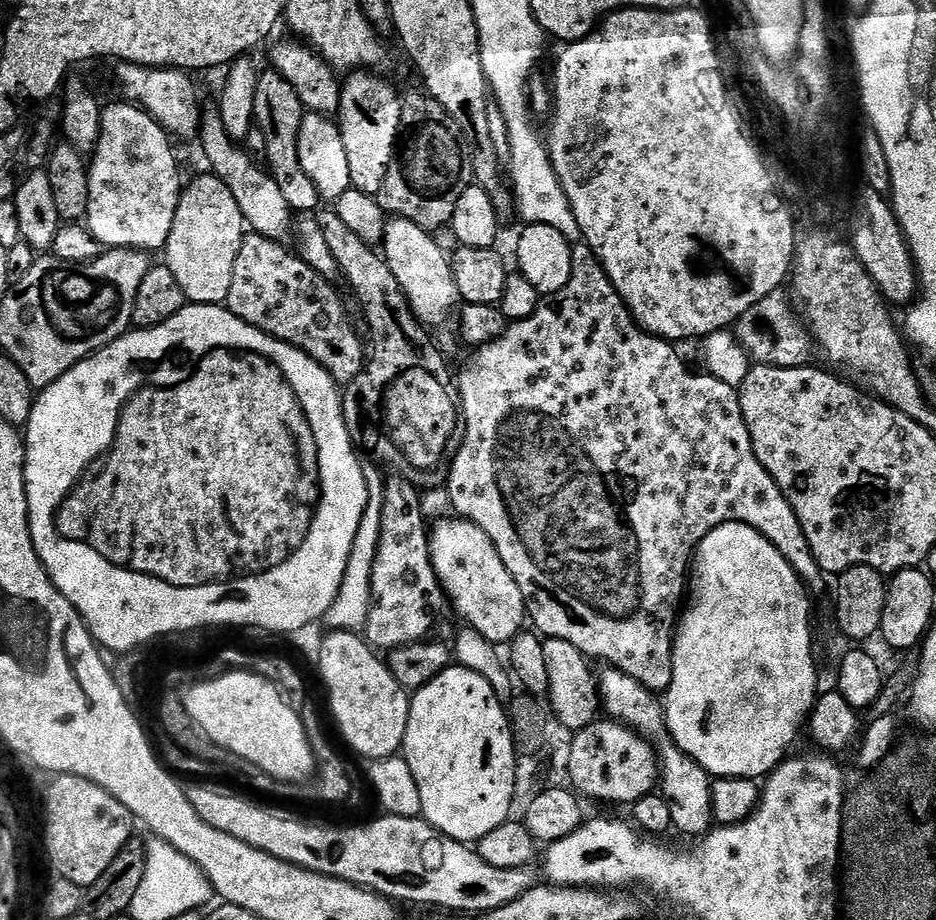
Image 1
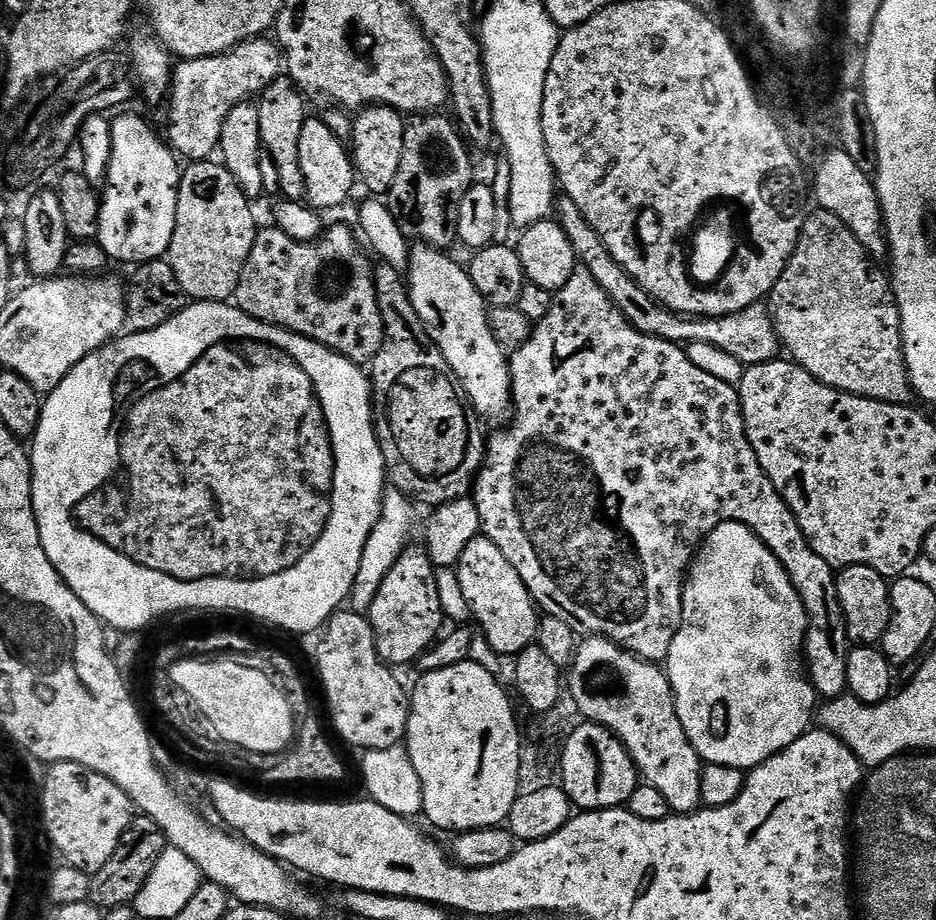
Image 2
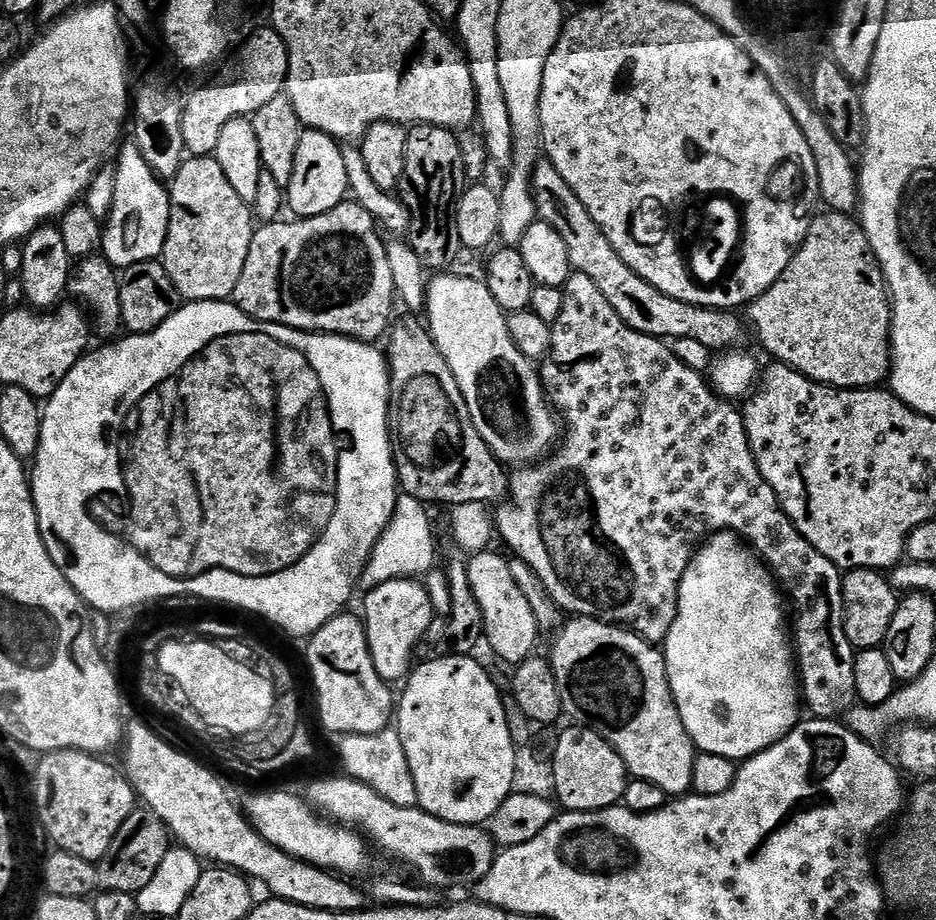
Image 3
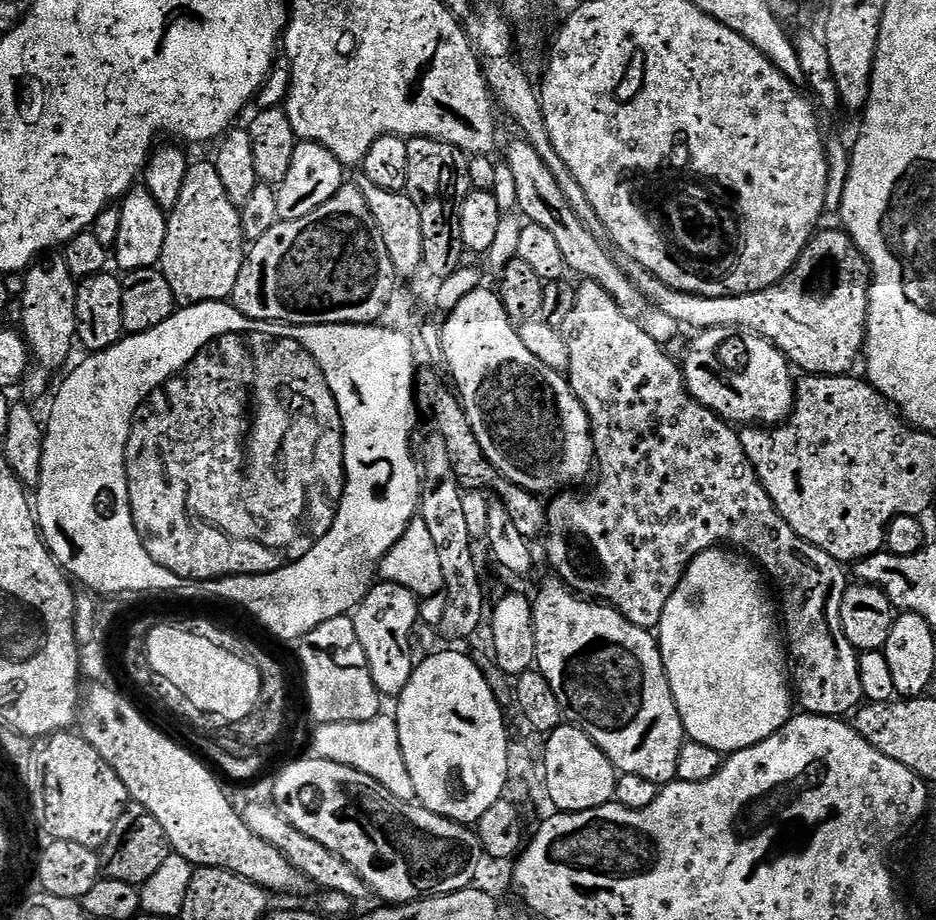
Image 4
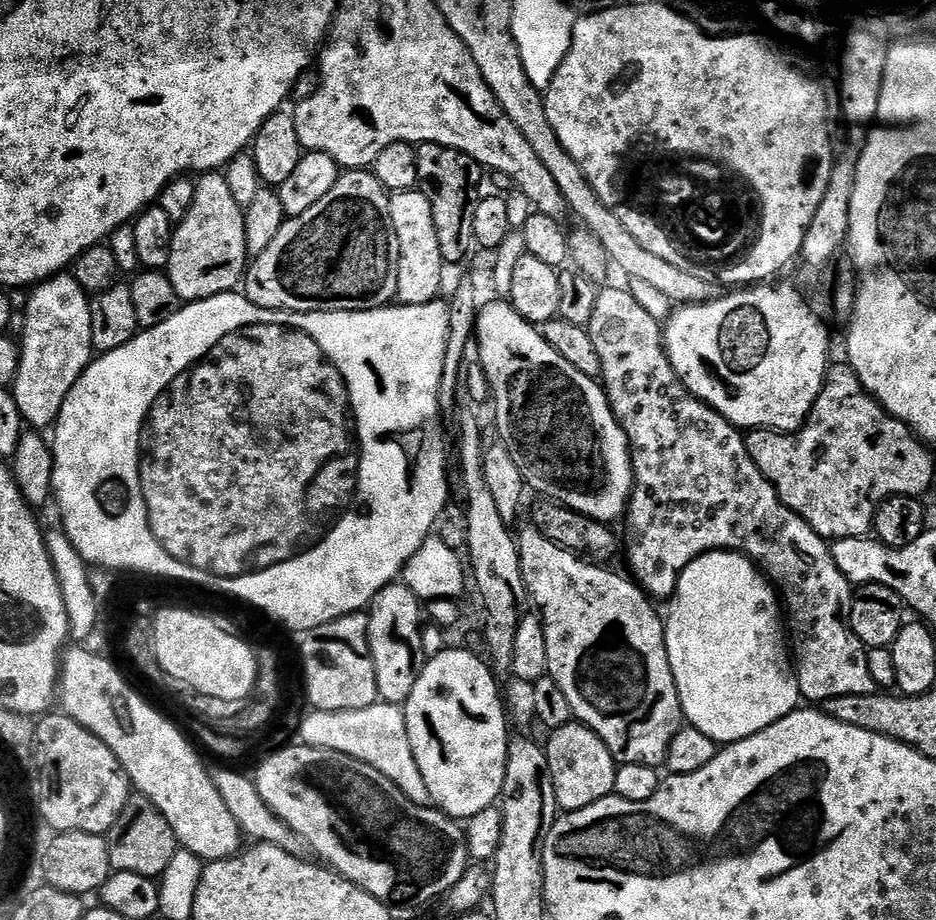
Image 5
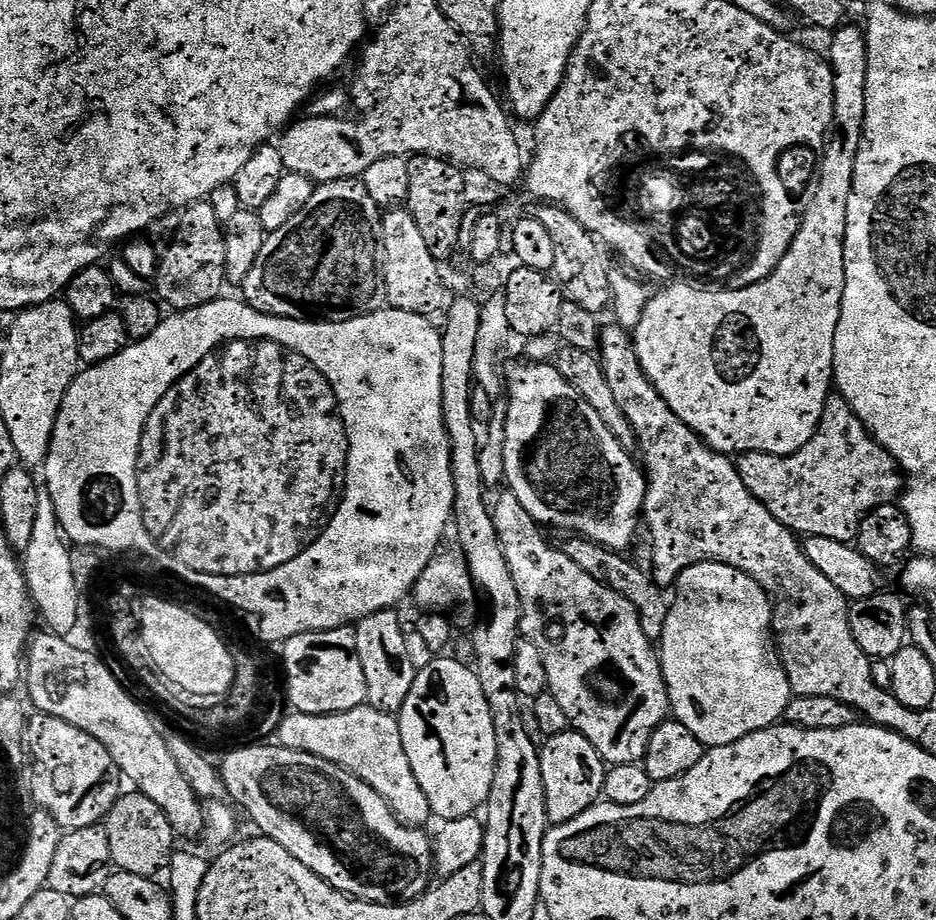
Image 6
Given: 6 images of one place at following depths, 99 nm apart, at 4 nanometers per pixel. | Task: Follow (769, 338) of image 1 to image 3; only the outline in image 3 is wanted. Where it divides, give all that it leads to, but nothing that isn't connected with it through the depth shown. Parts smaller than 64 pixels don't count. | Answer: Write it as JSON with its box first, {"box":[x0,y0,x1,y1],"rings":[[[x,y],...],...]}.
{"box":[532,162,746,354],"rings":[[[547,162],[537,163],[532,169],[532,197],[536,203],[537,217],[543,223],[554,226],[562,237],[566,246],[566,254],[570,254],[570,262],[575,271],[586,274],[598,290],[602,290],[602,298],[614,306],[614,314],[626,322],[634,331],[647,336],[656,336],[662,341],[671,342],[678,338],[694,338],[694,342],[702,342],[709,352],[719,354],[725,350],[736,350],[741,347],[744,340],[746,324],[740,320],[735,311],[718,308],[703,308],[694,306],[690,302],[678,302],[678,298],[670,298],[670,294],[662,294],[646,278],[642,278],[610,246],[610,238],[590,218],[586,206],[578,202],[574,190],[566,186],[566,178],[554,170],[554,166]]]}

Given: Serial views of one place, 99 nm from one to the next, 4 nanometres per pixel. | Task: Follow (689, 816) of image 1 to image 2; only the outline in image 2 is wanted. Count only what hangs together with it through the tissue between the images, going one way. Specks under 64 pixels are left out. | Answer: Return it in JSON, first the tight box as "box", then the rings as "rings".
{"box":[566,636,704,813],"rings":[[[589,636],[577,647],[570,671],[566,688],[572,691],[573,702],[584,715],[581,717],[608,728],[624,743],[643,783],[657,788],[670,802],[673,813],[697,811],[701,807],[704,770],[700,755],[682,730],[667,671],[603,636]]]}

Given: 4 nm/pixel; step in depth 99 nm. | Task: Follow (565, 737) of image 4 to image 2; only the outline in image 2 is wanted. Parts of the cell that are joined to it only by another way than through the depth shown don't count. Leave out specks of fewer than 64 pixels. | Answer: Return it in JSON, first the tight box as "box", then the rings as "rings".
{"box":[559,722,638,810],"rings":[[[580,722],[562,744],[559,783],[580,810],[618,808],[627,805],[638,783],[638,769],[624,743],[601,724]]]}

